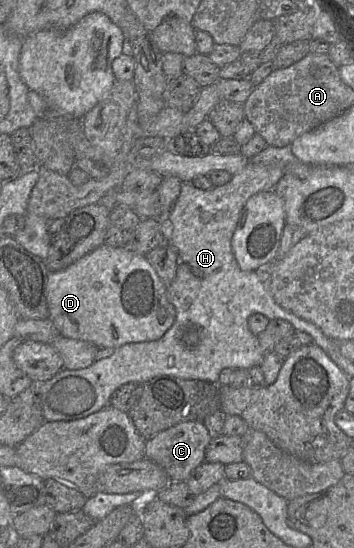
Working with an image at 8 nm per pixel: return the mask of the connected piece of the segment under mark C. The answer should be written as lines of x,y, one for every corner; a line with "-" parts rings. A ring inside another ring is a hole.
201,422
179,423
146,440
145,459
163,468
171,482
185,482
195,468
205,462
205,450
211,439

